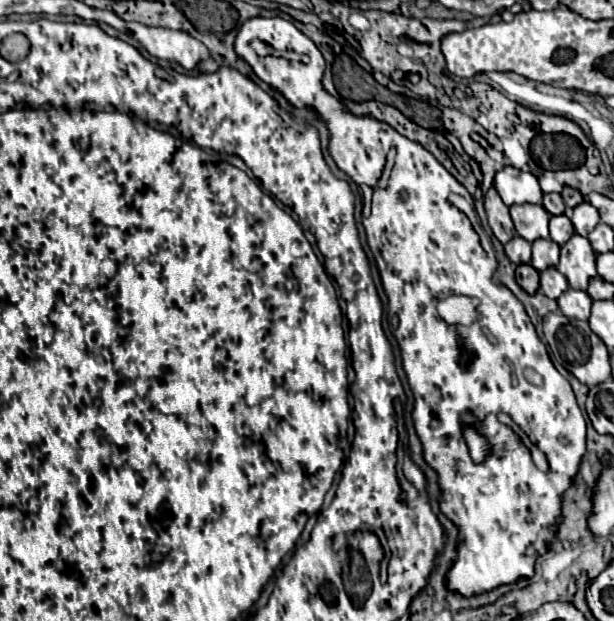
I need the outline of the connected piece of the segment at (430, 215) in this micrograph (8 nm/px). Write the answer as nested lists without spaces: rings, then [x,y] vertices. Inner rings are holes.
[[[279,16],[247,20],[237,34],[235,50],[245,62],[249,62],[249,66],[261,80],[277,88],[293,106],[317,108],[317,112],[325,116],[325,122],[329,124],[331,132],[329,152],[335,164],[345,174],[349,174],[353,182],[375,188],[385,168],[387,152],[389,148],[395,148],[395,166],[391,172],[389,186],[385,190],[373,192],[373,208],[370,216],[362,220],[362,225],[369,248],[377,258],[377,268],[387,294],[388,314],[390,317],[399,316],[399,328],[395,330],[395,338],[399,342],[403,370],[407,374],[409,388],[415,398],[413,424],[423,444],[423,458],[439,476],[439,510],[459,530],[457,556],[451,570],[447,572],[445,588],[449,592],[457,592],[465,598],[471,598],[487,594],[503,584],[517,584],[523,578],[531,578],[529,568],[533,570],[533,562],[527,562],[531,558],[525,556],[525,548],[529,548],[537,540],[537,534],[547,524],[555,522],[555,516],[561,514],[561,496],[573,484],[573,478],[577,476],[581,458],[585,454],[585,418],[577,406],[571,384],[553,366],[547,348],[539,340],[535,326],[531,324],[523,304],[513,296],[513,292],[507,286],[493,280],[493,274],[497,270],[495,254],[483,250],[469,218],[449,202],[449,194],[469,196],[467,190],[421,144],[401,136],[389,124],[377,122],[373,118],[357,118],[345,112],[345,108],[341,108],[341,104],[337,104],[337,100],[333,100],[333,96],[329,96],[323,90],[322,78],[326,63],[322,53],[290,21]],[[255,38],[263,40],[275,50],[287,48],[297,54],[307,54],[311,60],[309,64],[303,64],[275,56],[261,58],[257,56],[257,52],[251,52],[249,46],[249,42]],[[449,294],[469,294],[477,298],[477,308],[483,318],[476,320],[469,327],[448,325],[440,318],[435,306],[441,298],[447,298]],[[468,354],[471,361],[465,365],[461,360],[465,360]],[[467,410],[471,410],[481,420],[481,424],[485,424],[485,436],[493,440],[493,456],[485,464],[473,464],[469,450],[465,448],[457,416]],[[499,412],[509,414],[519,424],[519,428],[529,436],[529,440],[547,456],[549,474],[543,474],[535,468],[527,446],[509,426],[497,420]],[[431,418],[437,418],[439,426],[433,428]]]

